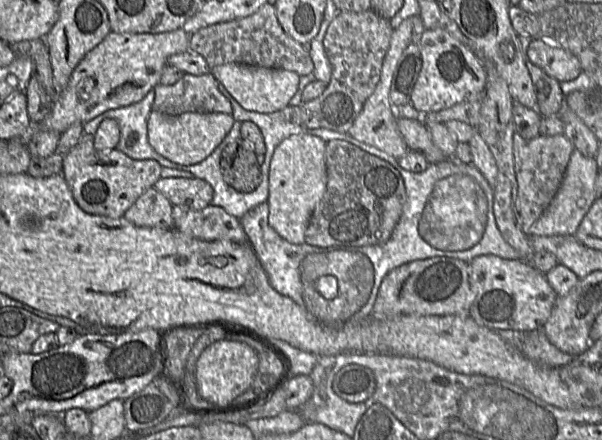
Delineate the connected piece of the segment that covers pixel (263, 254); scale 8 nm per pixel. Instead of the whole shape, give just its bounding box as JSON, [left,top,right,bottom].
[83,82,519,327]

